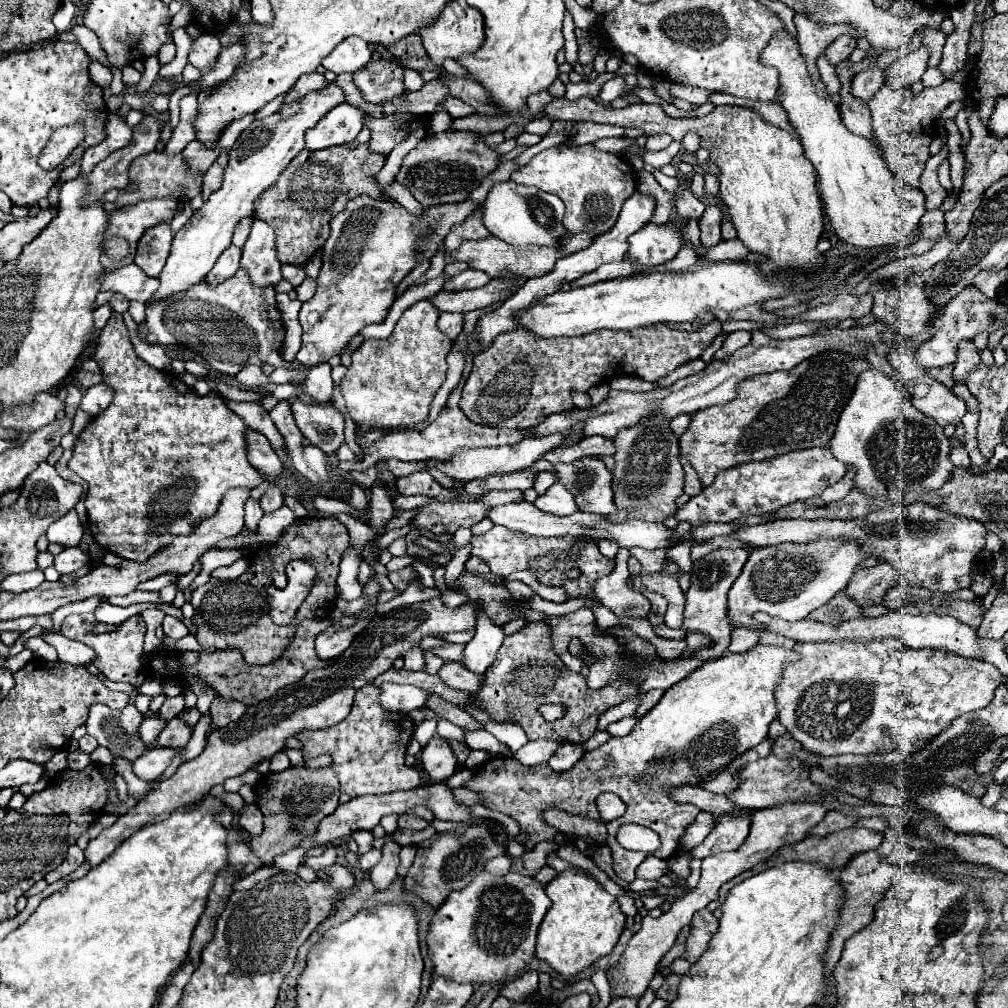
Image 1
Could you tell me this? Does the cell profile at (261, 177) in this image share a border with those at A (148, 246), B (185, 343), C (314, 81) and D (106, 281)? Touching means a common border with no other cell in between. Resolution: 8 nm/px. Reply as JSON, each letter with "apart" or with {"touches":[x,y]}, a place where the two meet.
{"A":{"touches":[167,257]},"B":{"touches":[176,293]},"C":{"touches":[313,90]},"D":{"touches":[155,292]}}

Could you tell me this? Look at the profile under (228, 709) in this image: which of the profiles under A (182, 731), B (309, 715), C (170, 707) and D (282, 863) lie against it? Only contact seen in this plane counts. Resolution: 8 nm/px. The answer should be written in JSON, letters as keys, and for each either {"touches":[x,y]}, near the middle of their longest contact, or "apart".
{"A":"apart","B":{"touches":[232,721]},"C":"apart","D":"apart"}

